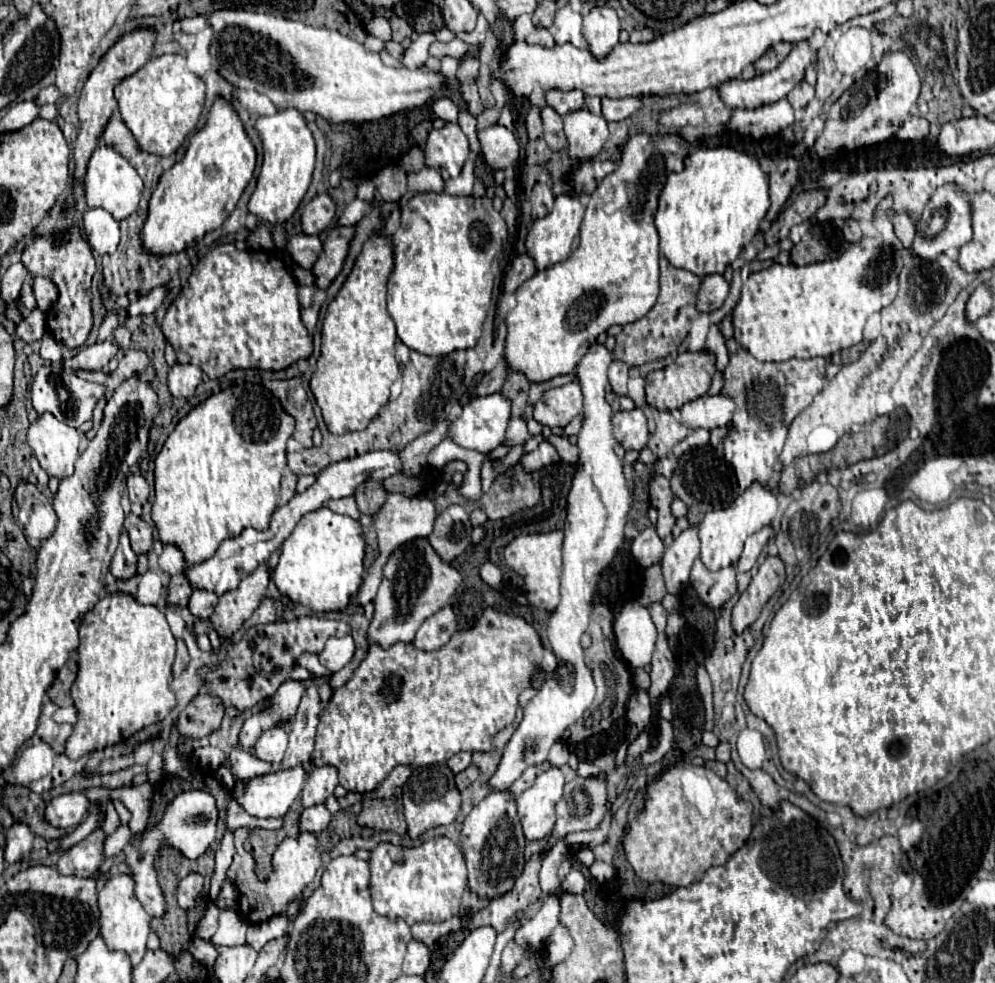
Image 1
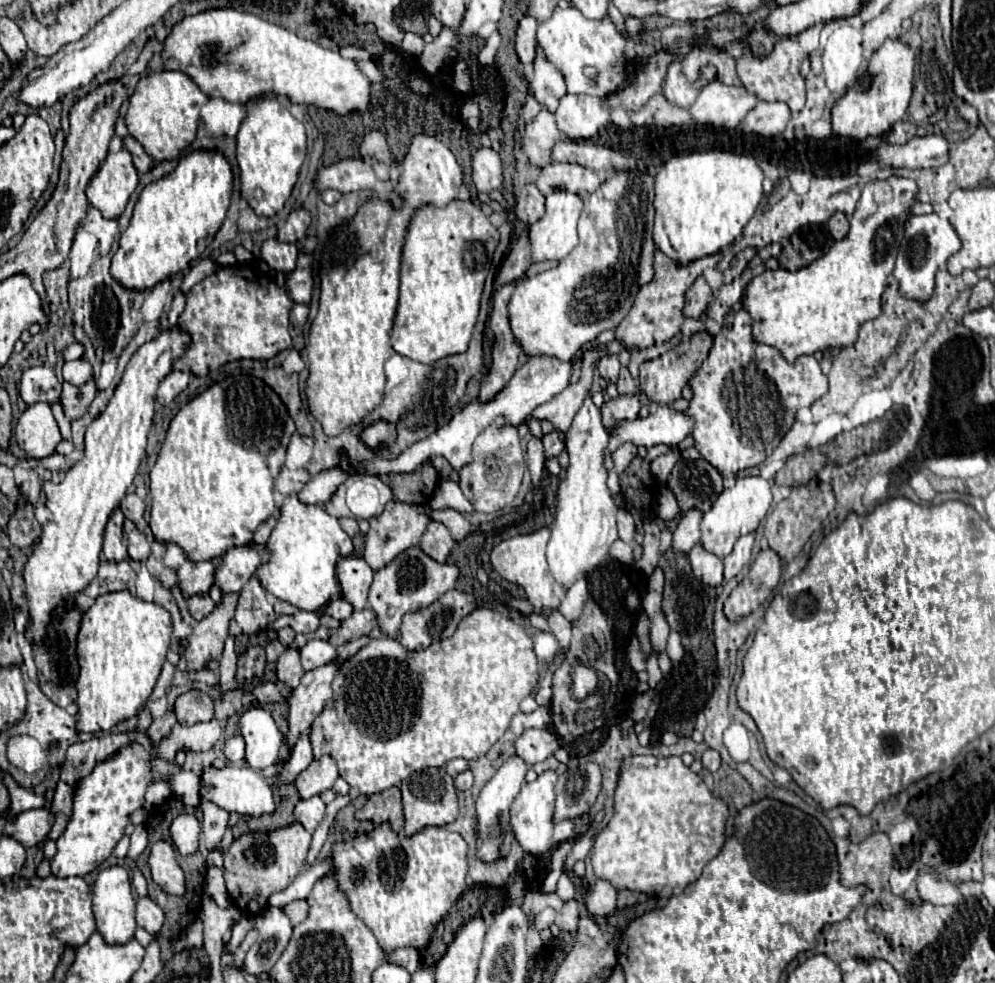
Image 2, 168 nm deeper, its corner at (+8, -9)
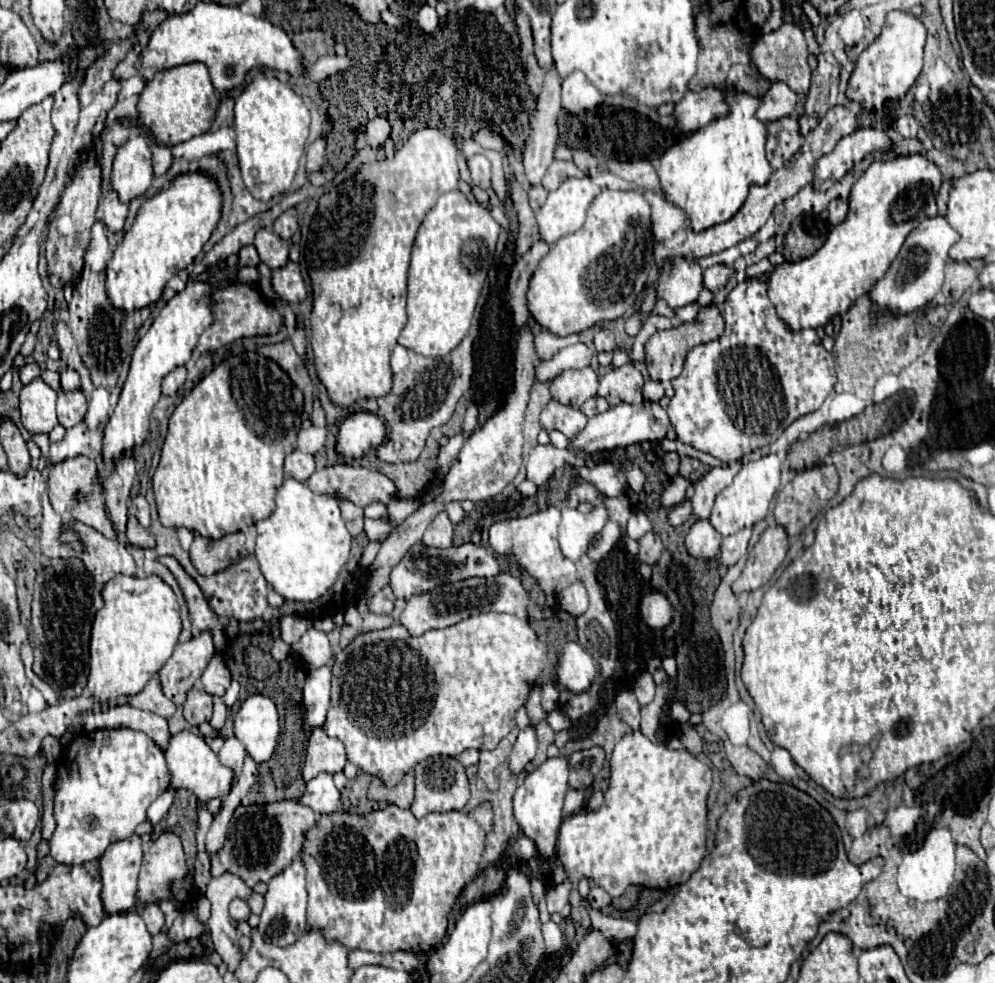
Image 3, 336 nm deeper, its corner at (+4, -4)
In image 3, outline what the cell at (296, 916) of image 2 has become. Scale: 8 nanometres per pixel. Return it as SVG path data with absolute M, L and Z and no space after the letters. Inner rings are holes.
M480 803L478 807L470 809L468 813L462 811L446 811L446 813L428 813L420 821L412 815L410 809L400 809L396 805L388 805L386 809L372 811L368 815L356 815L348 811L326 813L304 833L304 847L302 847L302 863L306 867L306 889L308 889L308 929L320 931L326 941L338 941L346 949L364 949L372 953L386 953L386 951L412 951L412 953L428 953L434 945L440 945L446 937L448 927L448 913L460 895L460 891L476 877L480 869L480 859L486 845L486 835L492 829L492 805Z

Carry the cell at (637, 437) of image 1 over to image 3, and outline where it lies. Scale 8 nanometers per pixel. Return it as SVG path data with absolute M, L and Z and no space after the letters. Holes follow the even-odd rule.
M634 365L612 367L600 377L598 395L604 397L612 407L618 403L640 403L644 377Z

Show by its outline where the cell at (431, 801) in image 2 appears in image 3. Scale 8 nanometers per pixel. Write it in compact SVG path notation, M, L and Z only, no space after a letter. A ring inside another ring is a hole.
M436 755L420 761L416 765L416 797L410 807L416 819L432 813L432 811L452 811L452 809L464 809L464 805L470 799L470 783L466 777L464 765L456 757L448 755Z

